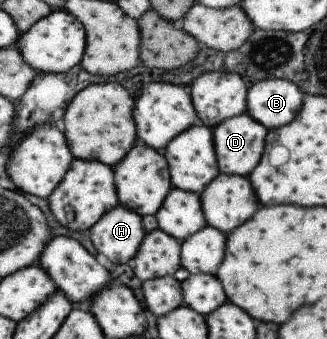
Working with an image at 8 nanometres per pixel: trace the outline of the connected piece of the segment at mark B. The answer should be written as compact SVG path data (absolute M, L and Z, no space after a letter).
M265 79L249 85L246 114L267 131L281 128L297 116L304 93L287 80Z

